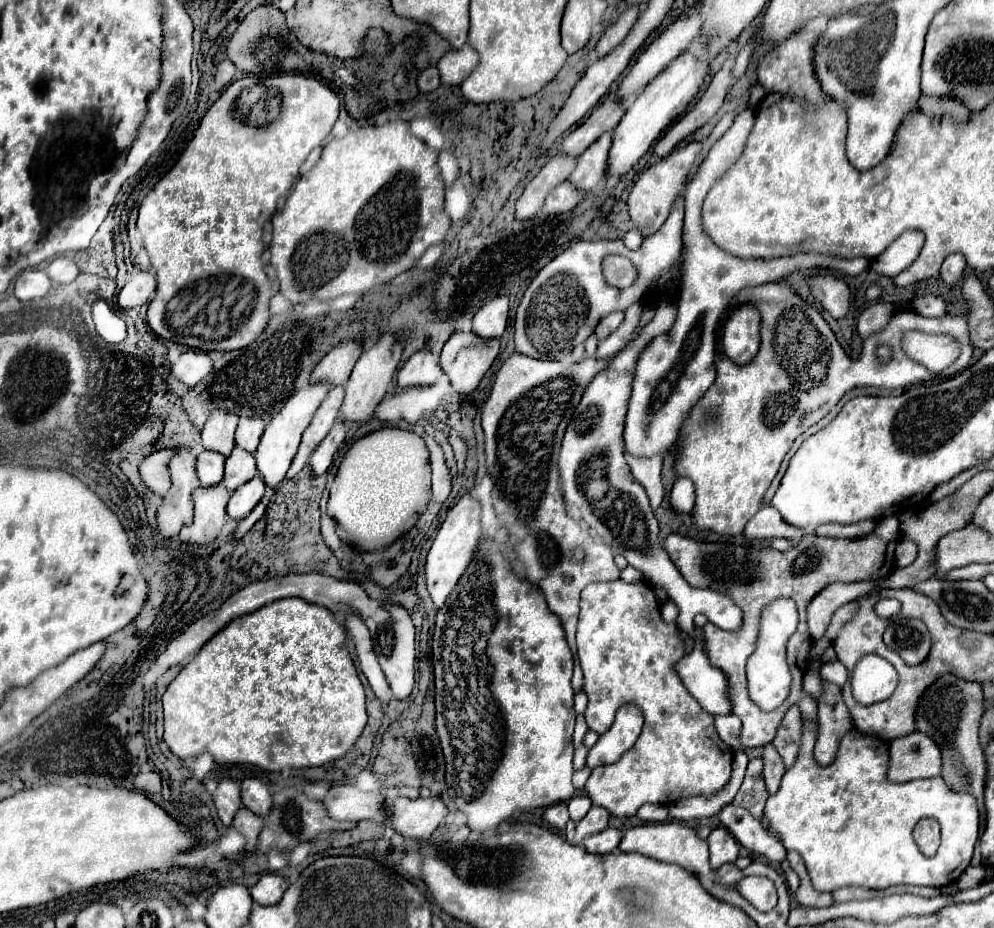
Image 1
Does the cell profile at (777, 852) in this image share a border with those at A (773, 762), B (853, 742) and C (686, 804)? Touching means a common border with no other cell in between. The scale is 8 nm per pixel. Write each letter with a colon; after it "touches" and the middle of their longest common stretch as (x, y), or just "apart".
A: apart
B: touches (774, 834)
C: touches (723, 806)

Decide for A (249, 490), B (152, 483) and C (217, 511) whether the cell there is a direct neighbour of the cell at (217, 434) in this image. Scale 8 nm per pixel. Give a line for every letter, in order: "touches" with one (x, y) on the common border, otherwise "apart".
A: apart
B: apart
C: apart

